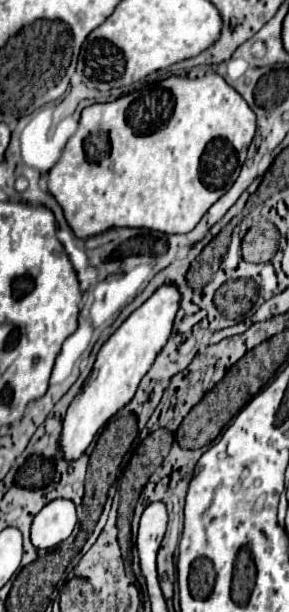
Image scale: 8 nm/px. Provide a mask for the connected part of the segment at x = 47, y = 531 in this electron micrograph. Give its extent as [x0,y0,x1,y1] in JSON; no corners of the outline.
[31,498,75,550]

